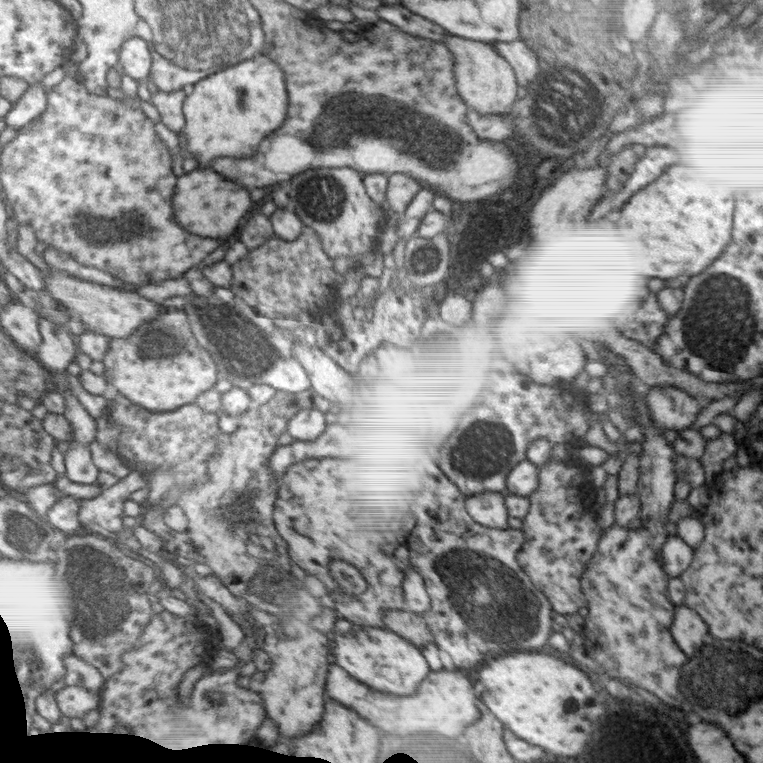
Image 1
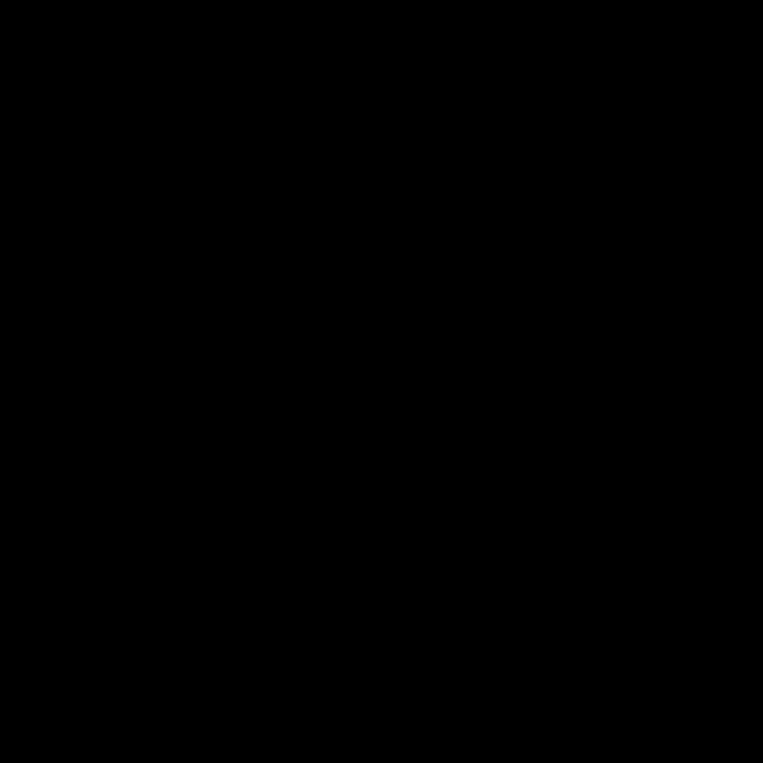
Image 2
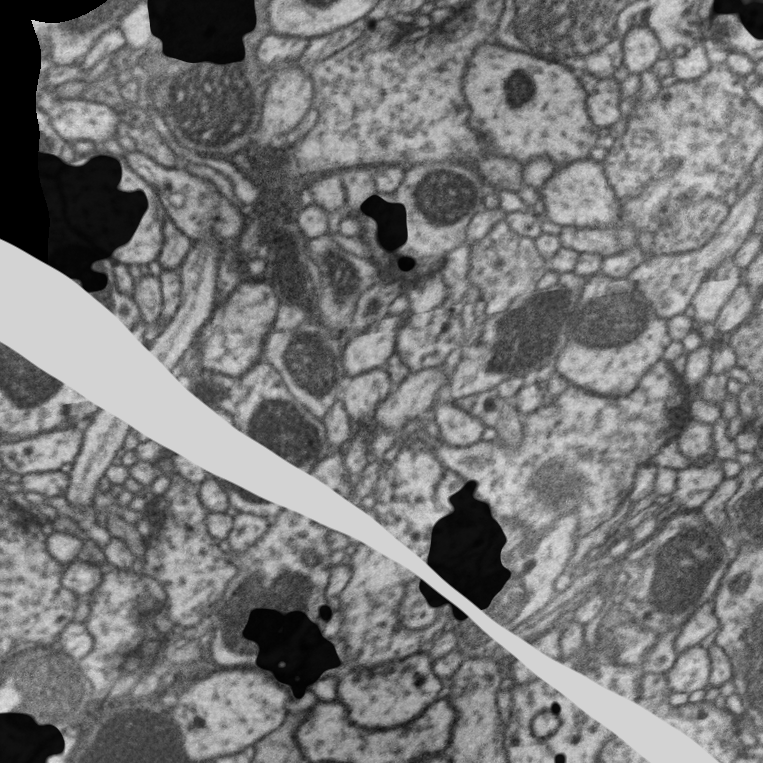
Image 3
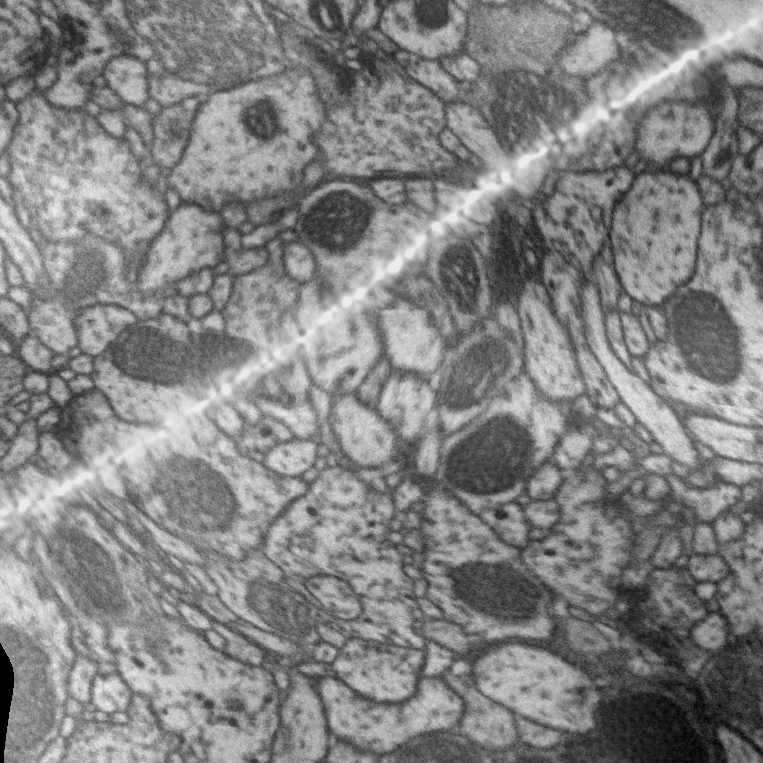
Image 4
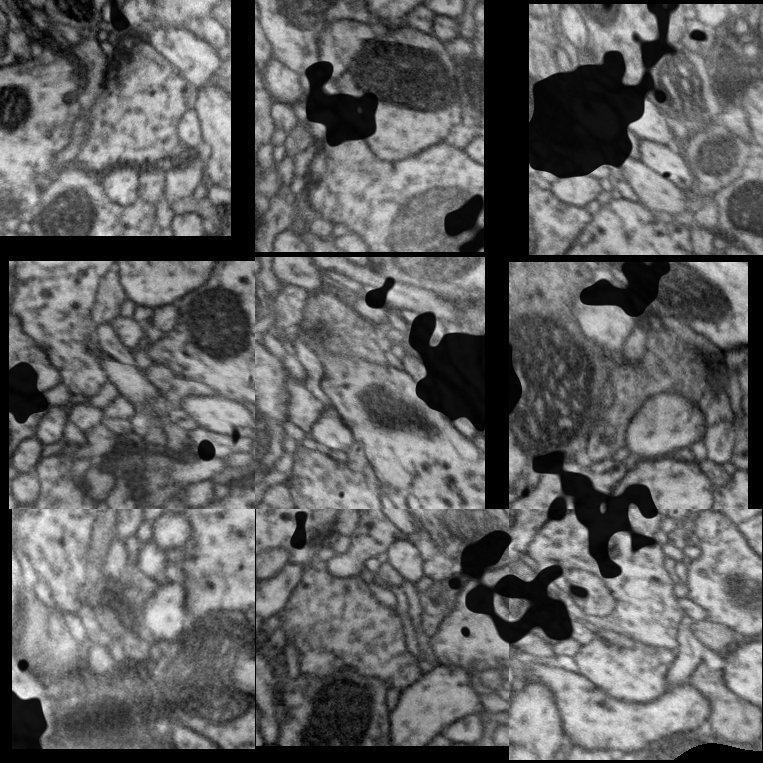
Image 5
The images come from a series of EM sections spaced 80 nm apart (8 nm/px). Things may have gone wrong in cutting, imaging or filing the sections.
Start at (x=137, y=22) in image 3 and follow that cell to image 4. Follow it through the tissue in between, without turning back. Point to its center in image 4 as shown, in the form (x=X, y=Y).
(x=595, y=49)

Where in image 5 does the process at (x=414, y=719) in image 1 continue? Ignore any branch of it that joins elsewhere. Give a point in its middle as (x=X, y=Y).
(x=597, y=721)

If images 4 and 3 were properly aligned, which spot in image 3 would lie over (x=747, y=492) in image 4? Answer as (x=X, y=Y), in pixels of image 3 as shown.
(x=41, y=504)

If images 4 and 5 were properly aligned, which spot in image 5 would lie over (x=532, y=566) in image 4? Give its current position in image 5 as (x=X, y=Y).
(x=16, y=532)

